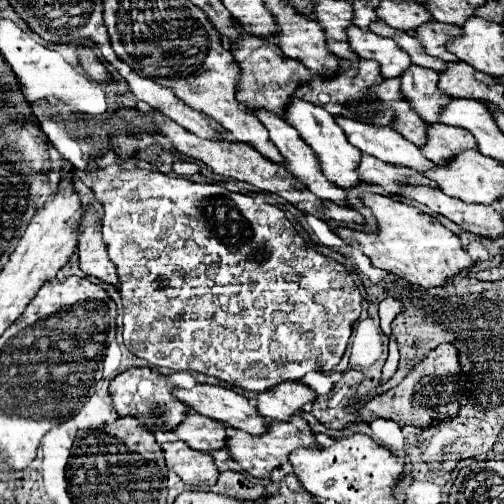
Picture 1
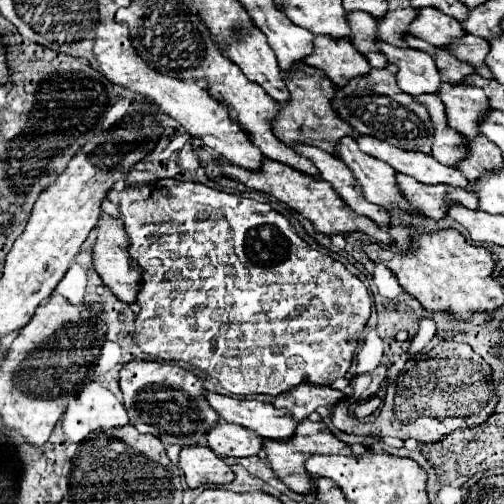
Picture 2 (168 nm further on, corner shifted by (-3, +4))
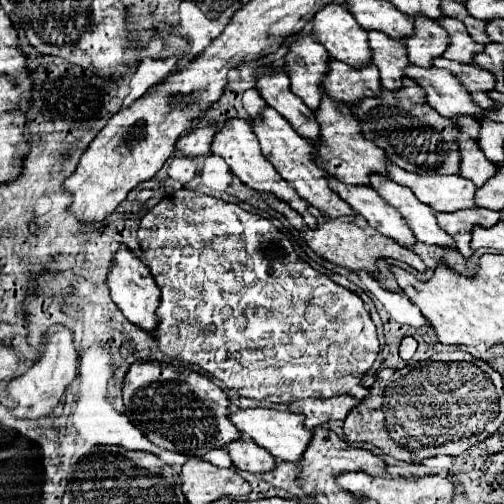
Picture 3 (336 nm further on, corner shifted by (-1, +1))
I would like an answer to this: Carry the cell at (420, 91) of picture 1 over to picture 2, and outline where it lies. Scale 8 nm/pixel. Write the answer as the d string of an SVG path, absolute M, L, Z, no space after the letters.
M444 82L438 96L446 106L448 124L454 130L458 130L466 138L480 136L478 120L482 120L482 112L492 110L488 96L484 94L482 88L474 88L466 84L452 86Z

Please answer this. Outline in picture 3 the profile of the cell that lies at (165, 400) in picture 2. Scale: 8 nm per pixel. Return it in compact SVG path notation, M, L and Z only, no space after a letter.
M156 361L134 363L124 377L122 397L130 423L162 449L204 457L210 449L240 439L240 433L228 419L228 395L198 371Z

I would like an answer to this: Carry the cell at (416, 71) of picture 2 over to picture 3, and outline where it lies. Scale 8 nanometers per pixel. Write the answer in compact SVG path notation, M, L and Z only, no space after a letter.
M408 65L406 75L412 77L426 93L426 101L444 117L472 115L480 117L480 107L472 101L468 91L458 83L458 79L448 69L438 67L418 67Z

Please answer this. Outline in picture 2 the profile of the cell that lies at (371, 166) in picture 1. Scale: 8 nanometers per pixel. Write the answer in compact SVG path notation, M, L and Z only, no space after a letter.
M398 174L398 186L408 198L408 202L422 210L428 218L440 220L448 214L448 208L452 204L464 204L470 210L478 210L478 198L472 196L472 192L462 190L462 188L452 188L448 184L436 184L436 186L426 186L416 182L410 176Z

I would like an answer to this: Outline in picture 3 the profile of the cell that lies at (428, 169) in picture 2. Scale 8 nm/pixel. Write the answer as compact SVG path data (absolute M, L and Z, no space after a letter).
M386 163L386 171L388 171L388 177L400 185L406 185L414 191L414 195L434 207L436 211L458 211L458 209L468 209L474 205L474 191L476 191L476 185L460 175L440 175L440 173L410 173L410 171L404 171L402 167L396 167L394 163Z

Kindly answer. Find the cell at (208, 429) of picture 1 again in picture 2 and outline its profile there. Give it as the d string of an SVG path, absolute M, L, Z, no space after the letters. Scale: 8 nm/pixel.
M218 422L208 434L206 434L210 448L220 456L258 456L262 450L262 438L250 432L248 428L242 428L238 424Z

